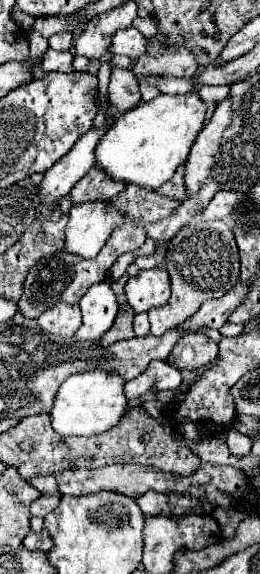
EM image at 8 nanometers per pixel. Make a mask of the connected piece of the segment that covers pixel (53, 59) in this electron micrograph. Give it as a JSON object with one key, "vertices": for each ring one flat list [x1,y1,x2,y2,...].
{"vertices":[[48,49,42,57,42,69,46,73,50,71,62,71,62,73,70,73,72,71,72,53,70,51,54,51]]}

